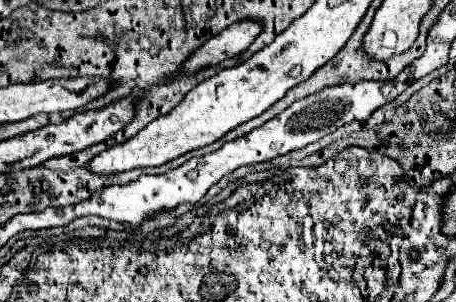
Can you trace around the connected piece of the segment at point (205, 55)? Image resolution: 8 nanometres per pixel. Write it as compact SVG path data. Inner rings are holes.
M243 19L239 23L233 23L219 35L211 37L201 45L187 61L185 61L185 71L193 73L197 69L203 69L207 65L217 65L225 59L239 57L251 43L253 39L261 33L259 21L253 19Z

